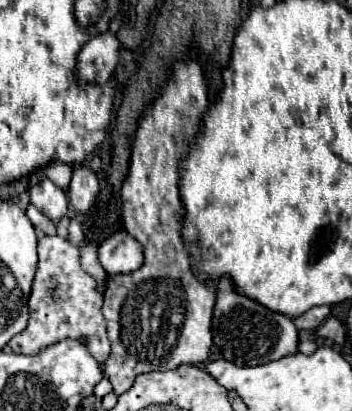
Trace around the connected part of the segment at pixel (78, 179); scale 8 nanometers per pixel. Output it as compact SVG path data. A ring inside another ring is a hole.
M76 167L70 189L68 189L72 207L78 213L86 213L92 207L98 191L100 191L100 185L98 185L96 173L90 167Z

